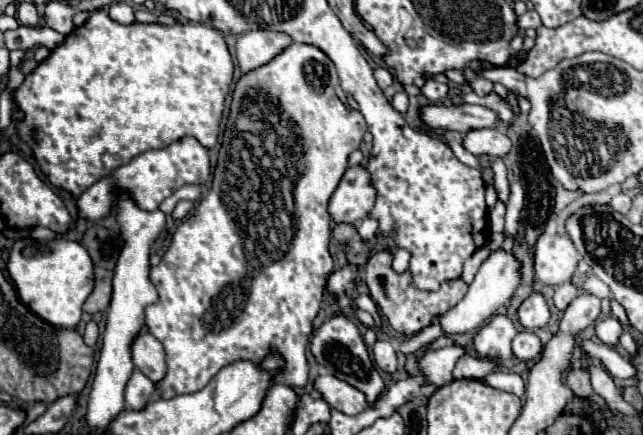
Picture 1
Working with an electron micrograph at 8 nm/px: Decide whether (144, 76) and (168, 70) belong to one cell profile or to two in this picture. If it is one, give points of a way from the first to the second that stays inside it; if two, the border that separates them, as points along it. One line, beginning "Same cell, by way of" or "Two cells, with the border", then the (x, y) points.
Same cell, by way of (155, 66)

